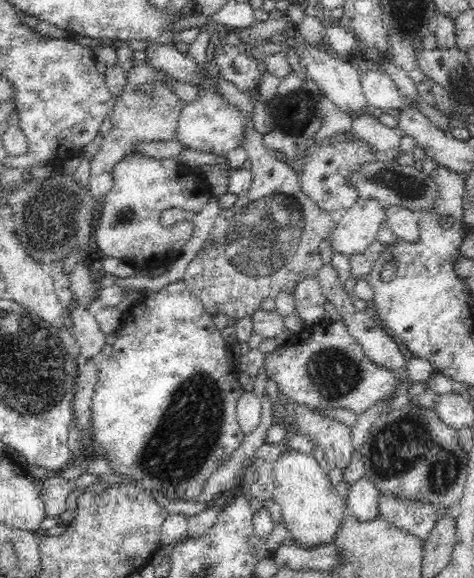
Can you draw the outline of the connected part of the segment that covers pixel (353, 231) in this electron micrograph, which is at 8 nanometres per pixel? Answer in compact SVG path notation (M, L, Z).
M358 198L356 203L345 213L338 217L336 225L332 229L332 253L357 254L364 251L380 231L382 223L386 220L385 207L380 202L373 199Z

